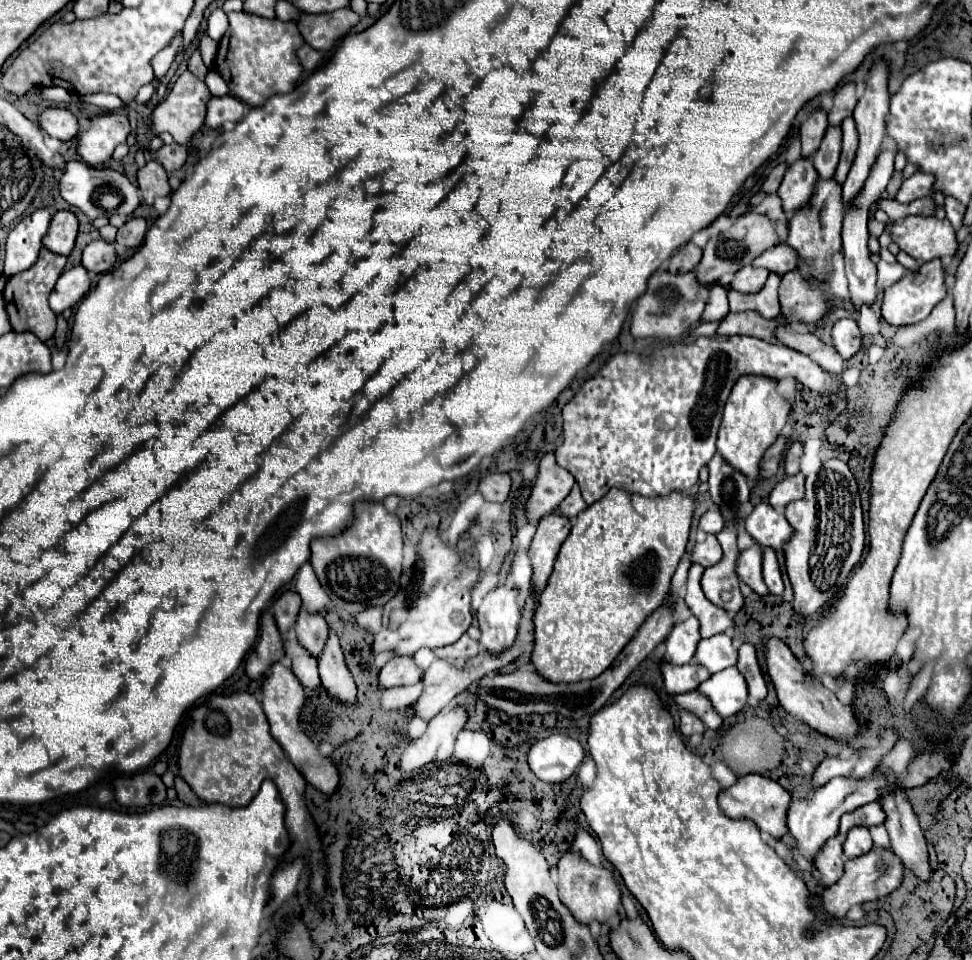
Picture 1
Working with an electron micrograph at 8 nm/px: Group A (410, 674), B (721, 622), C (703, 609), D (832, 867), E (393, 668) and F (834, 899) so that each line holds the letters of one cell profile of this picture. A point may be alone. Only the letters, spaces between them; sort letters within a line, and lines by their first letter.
A E
B C
D
F

